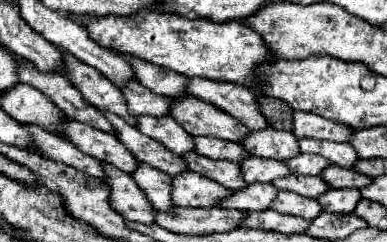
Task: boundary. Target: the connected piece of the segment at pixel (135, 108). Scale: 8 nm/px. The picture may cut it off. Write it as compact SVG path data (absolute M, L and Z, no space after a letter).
M129 81L127 87L121 89L123 97L129 105L131 115L151 115L151 117L167 117L171 115L173 99L167 99L163 95L155 95L153 91L147 91L139 81Z

